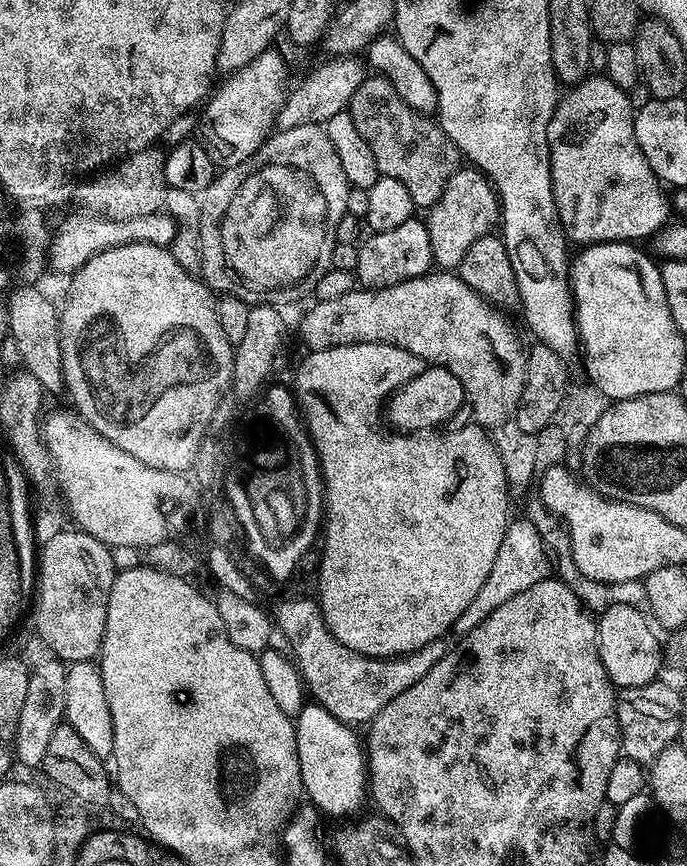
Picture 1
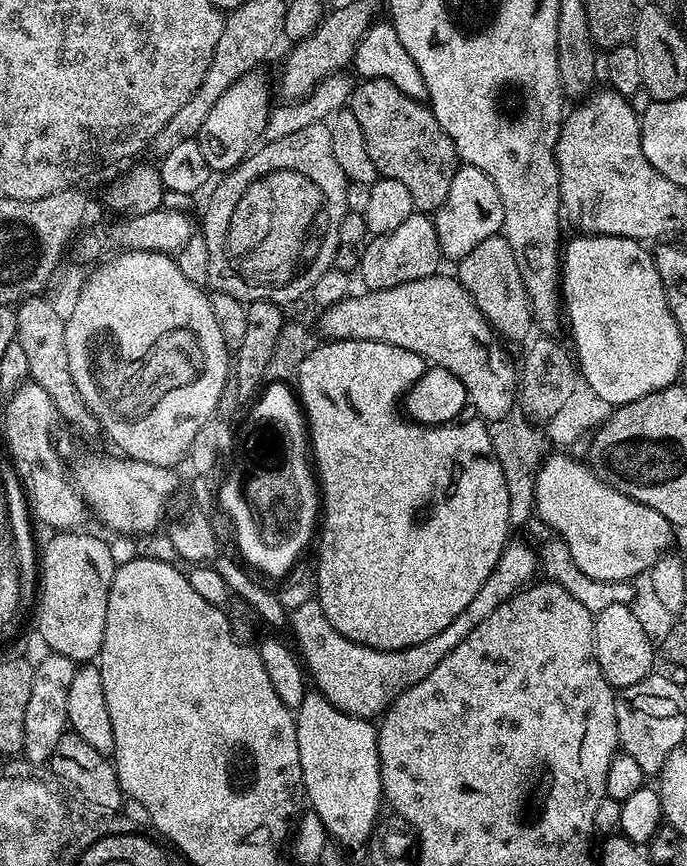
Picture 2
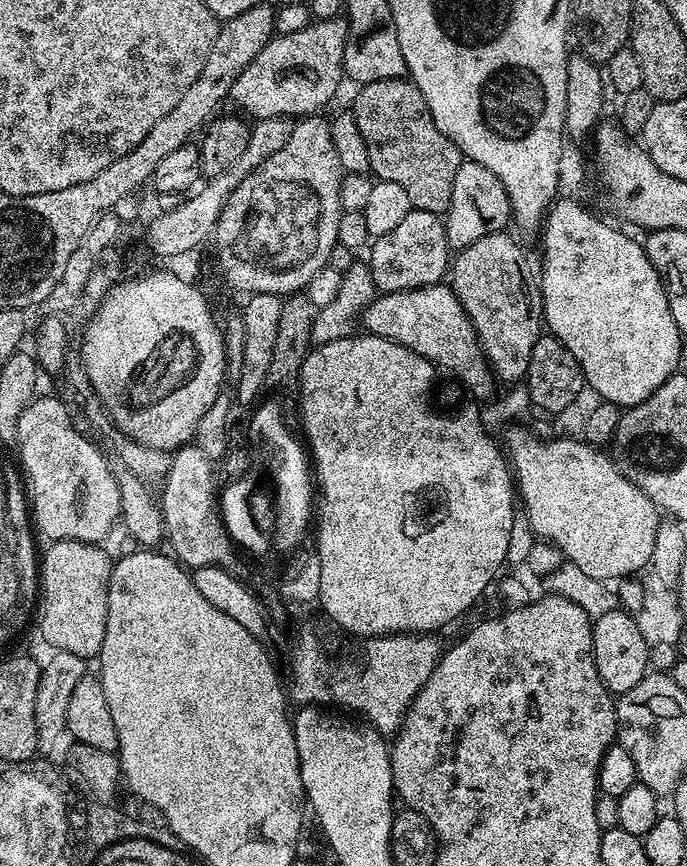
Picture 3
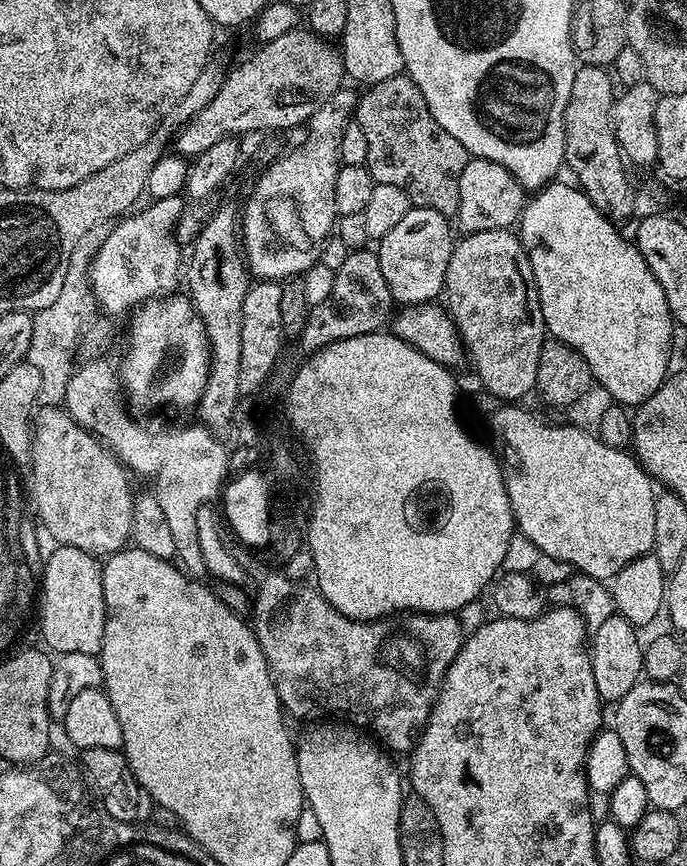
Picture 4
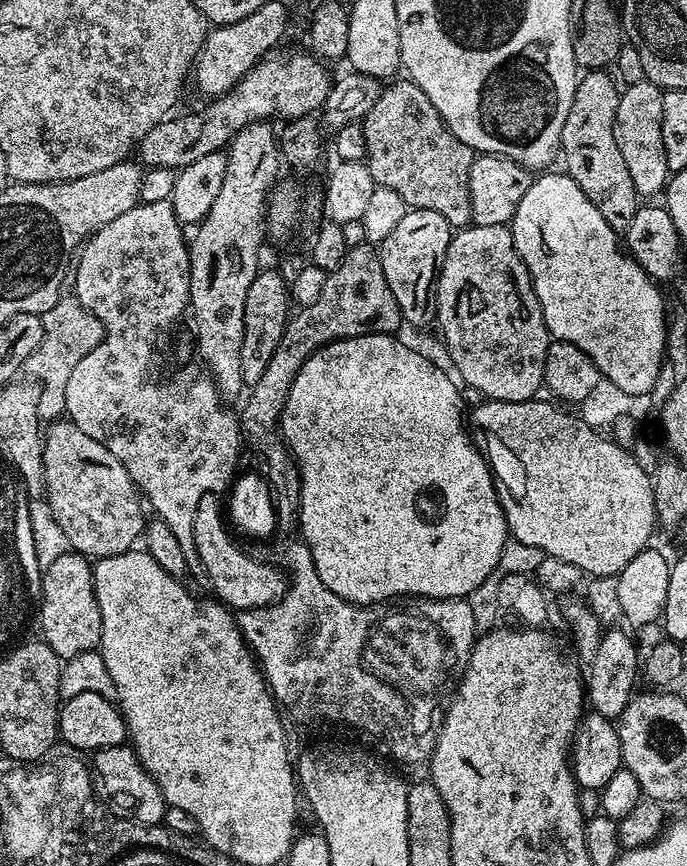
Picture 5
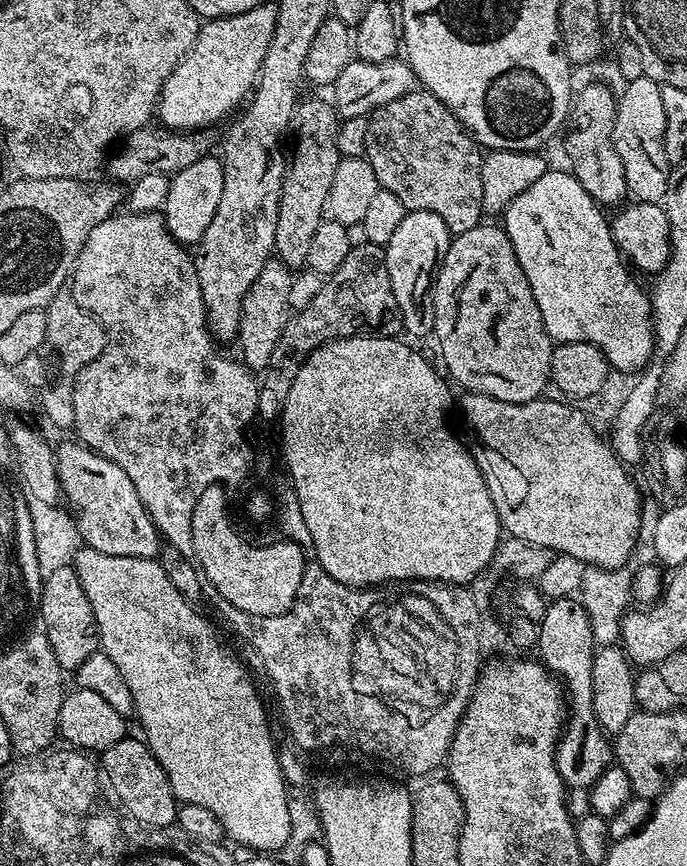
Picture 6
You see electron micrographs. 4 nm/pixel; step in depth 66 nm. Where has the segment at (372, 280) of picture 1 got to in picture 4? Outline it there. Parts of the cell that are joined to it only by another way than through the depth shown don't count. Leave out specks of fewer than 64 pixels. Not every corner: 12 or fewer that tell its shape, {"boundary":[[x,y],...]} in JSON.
{"boundary":[[413,206],[378,241],[397,305],[443,293],[449,217]]}

